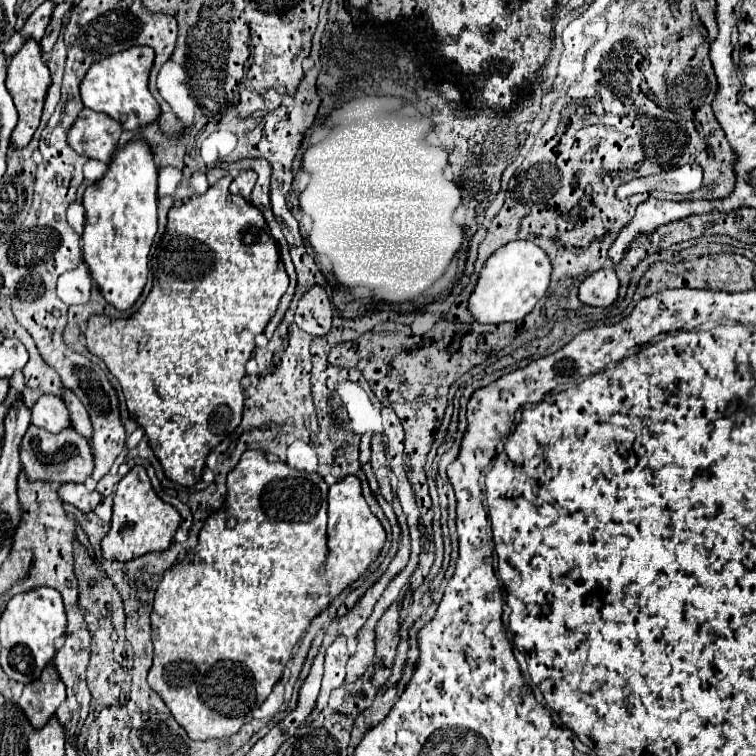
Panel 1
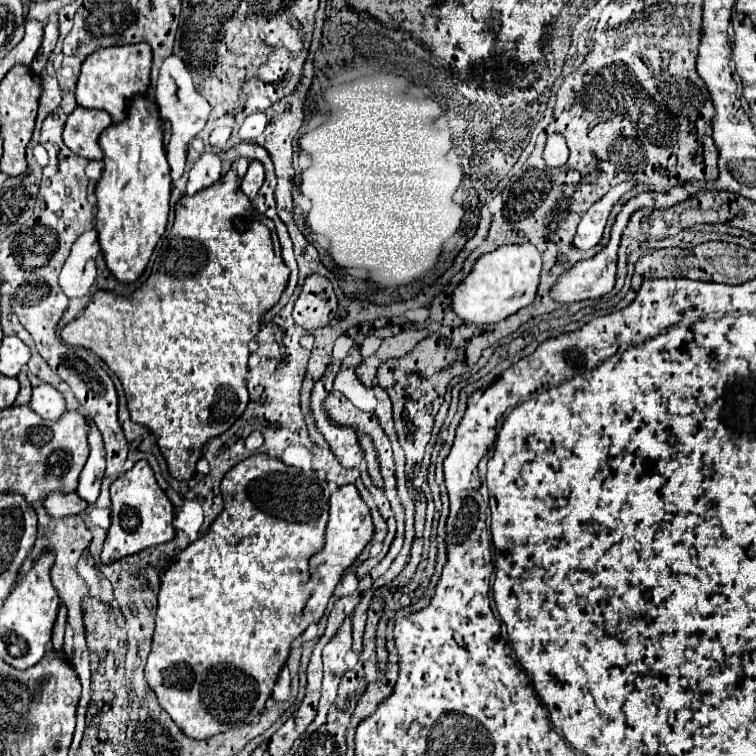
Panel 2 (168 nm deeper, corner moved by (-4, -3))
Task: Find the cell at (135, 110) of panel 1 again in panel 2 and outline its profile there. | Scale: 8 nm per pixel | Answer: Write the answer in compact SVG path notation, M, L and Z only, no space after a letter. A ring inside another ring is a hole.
M143 44L129 46L111 46L101 48L87 56L81 66L81 74L77 80L77 102L83 108L105 110L111 114L113 122L123 122L127 116L127 108L135 96L145 96L149 90L149 72L151 72L153 50Z

